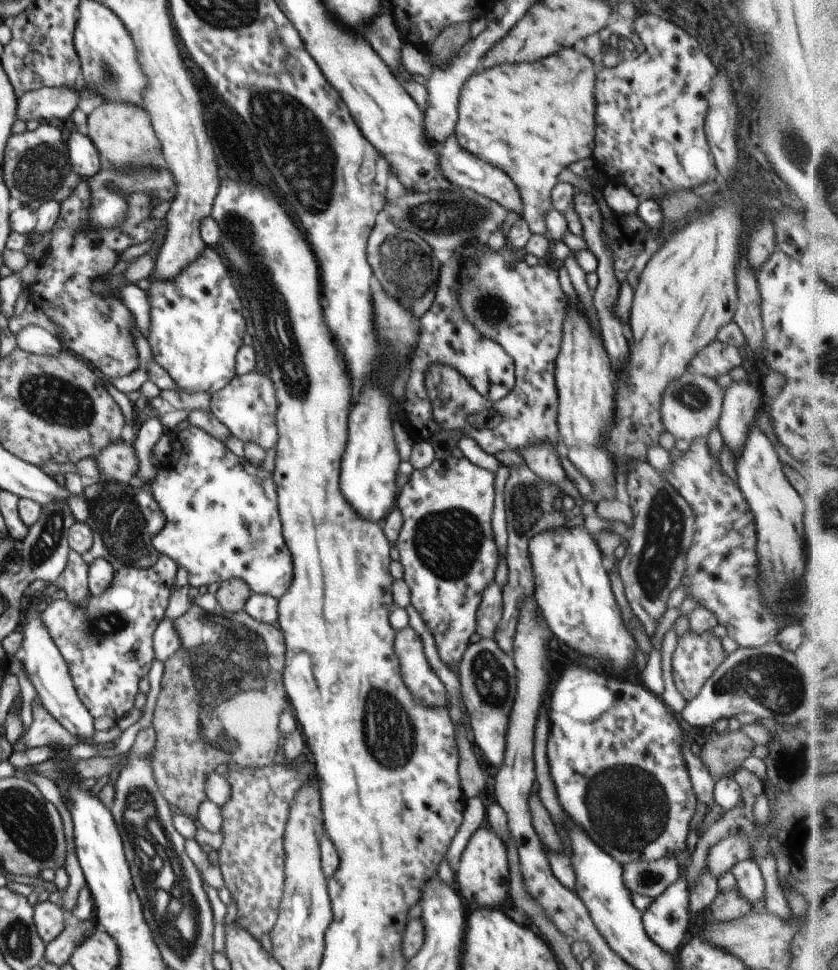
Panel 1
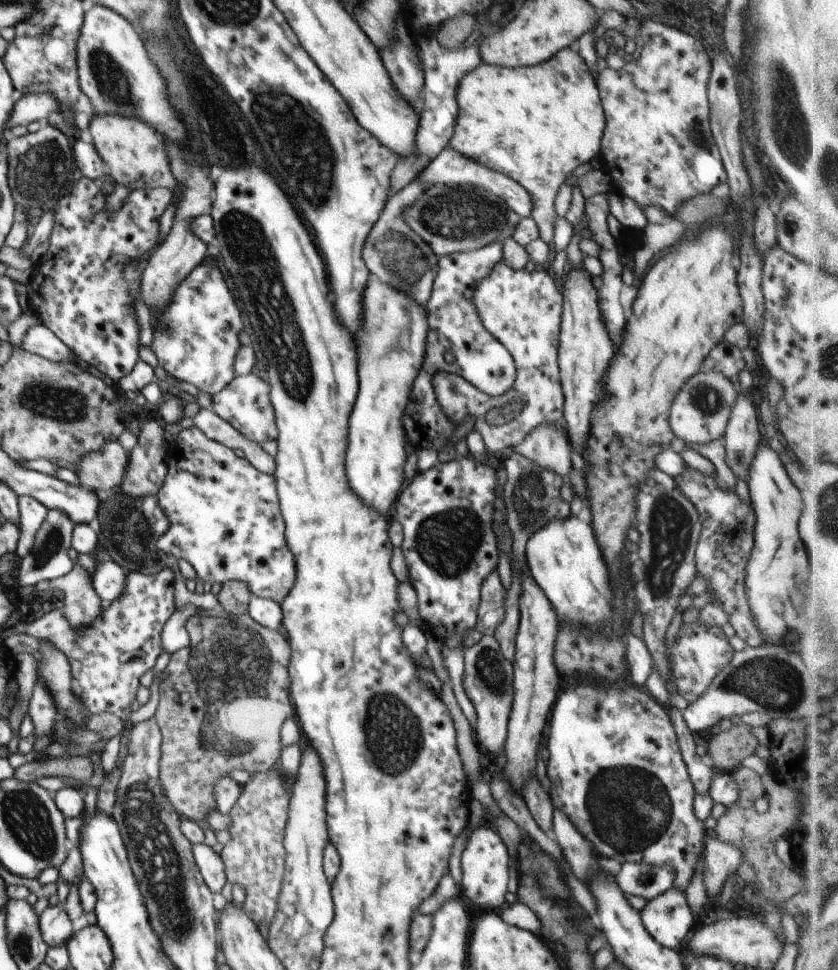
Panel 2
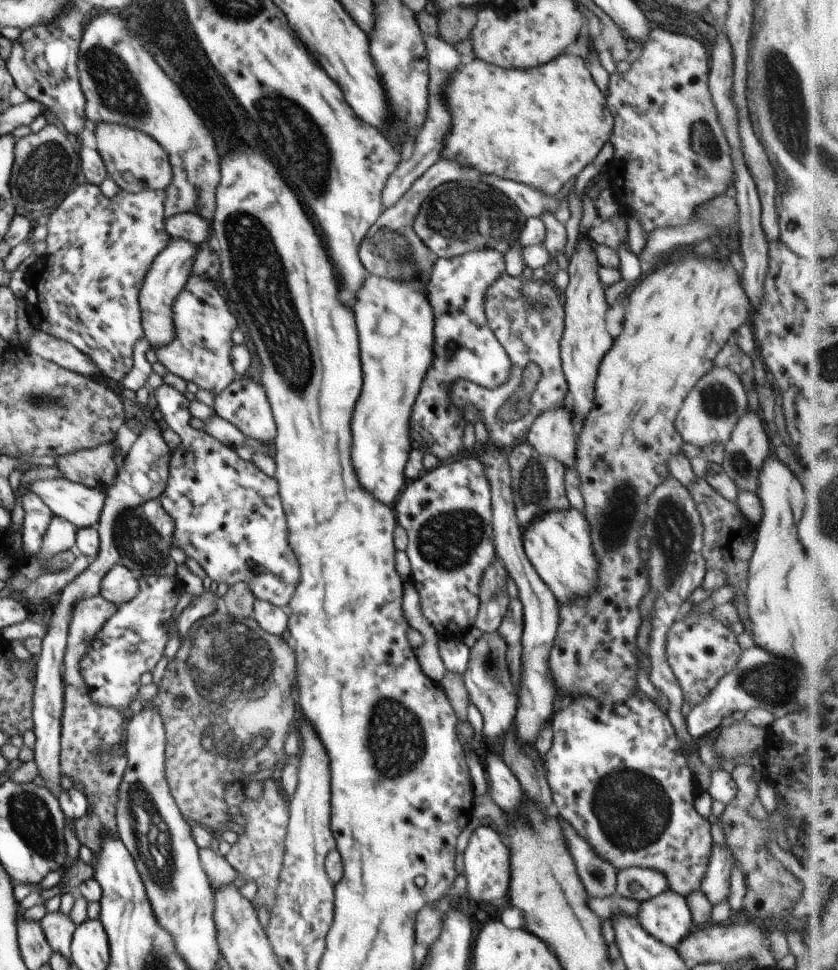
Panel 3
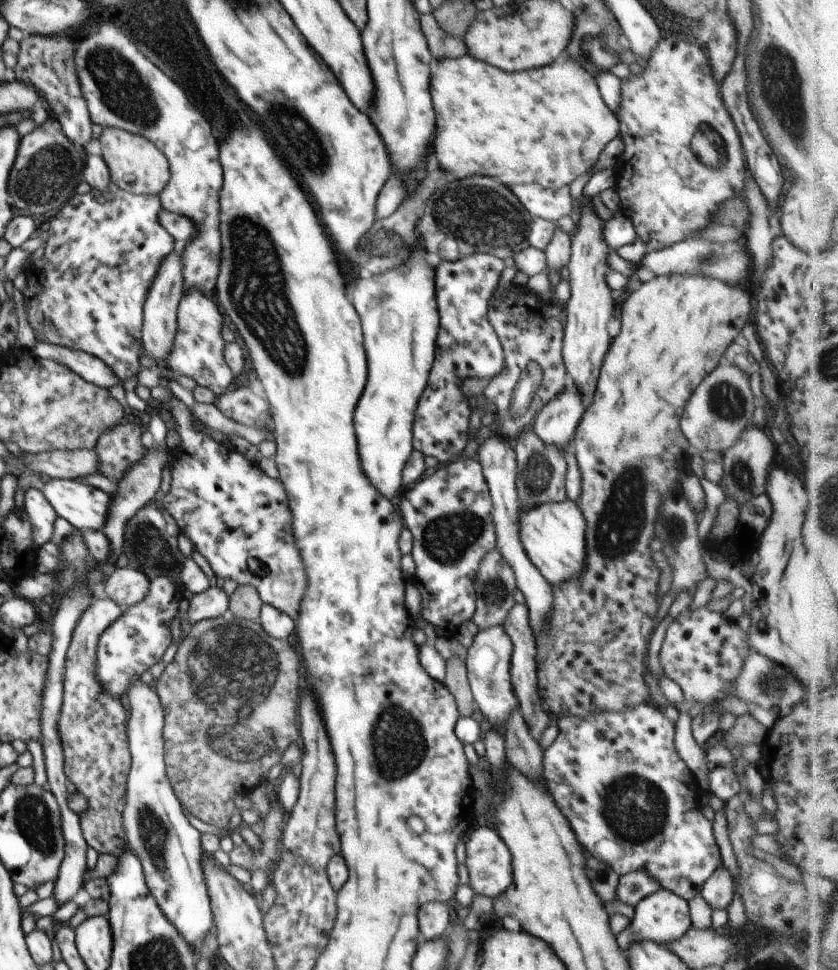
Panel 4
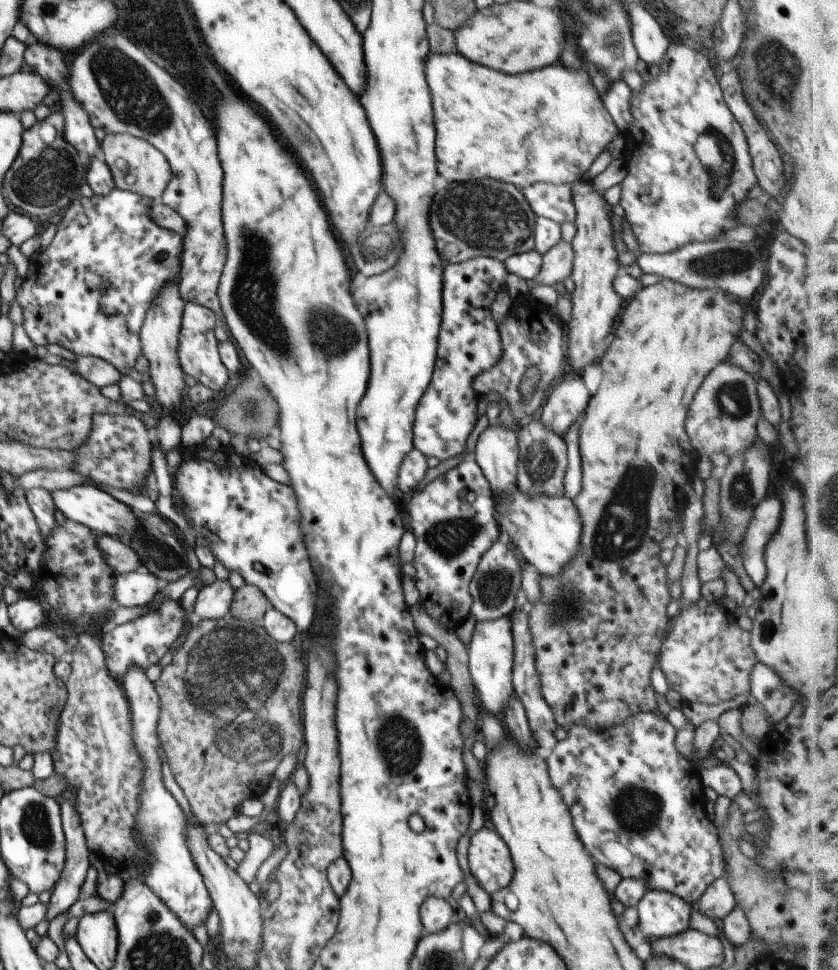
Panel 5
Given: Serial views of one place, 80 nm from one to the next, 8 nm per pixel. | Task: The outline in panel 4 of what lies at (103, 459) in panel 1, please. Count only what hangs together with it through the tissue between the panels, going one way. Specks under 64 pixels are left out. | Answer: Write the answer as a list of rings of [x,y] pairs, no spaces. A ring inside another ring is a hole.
[[[89,449],[50,450],[36,454],[22,451],[22,454],[12,455],[5,462],[8,473],[14,474],[15,477],[18,477],[22,470],[42,472],[51,479],[72,481],[90,474],[100,474],[100,456],[96,454],[96,450]]]

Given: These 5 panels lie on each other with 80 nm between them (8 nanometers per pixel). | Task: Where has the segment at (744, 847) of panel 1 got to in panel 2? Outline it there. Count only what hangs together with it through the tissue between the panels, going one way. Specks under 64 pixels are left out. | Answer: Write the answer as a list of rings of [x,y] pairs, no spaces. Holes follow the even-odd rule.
[[[706,836],[702,858],[703,881],[707,895],[716,898],[726,880],[733,876],[743,863],[743,854],[734,845]]]

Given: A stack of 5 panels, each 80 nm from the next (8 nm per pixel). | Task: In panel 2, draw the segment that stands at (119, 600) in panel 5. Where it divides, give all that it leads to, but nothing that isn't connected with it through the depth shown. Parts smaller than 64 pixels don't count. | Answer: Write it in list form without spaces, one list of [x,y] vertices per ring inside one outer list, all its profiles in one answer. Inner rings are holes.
[[[96,562],[92,574],[90,584],[104,604],[120,599],[126,591],[128,570],[122,569],[116,562]]]

